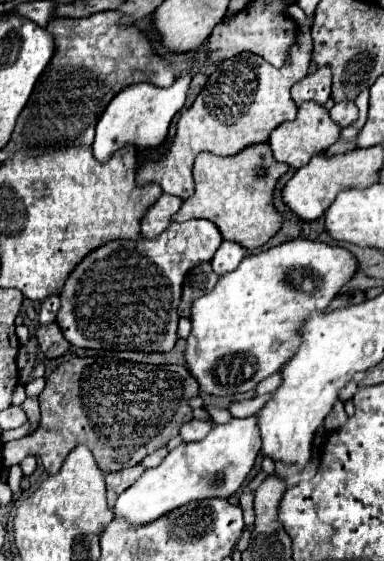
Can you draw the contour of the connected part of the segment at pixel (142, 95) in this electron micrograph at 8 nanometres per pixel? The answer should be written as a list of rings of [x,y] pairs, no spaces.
[[[186,74],[186,76],[178,78],[170,88],[158,88],[154,84],[142,82],[142,84],[132,84],[132,86],[126,86],[124,90],[120,90],[110,100],[108,108],[104,110],[102,118],[96,124],[96,138],[92,144],[94,156],[100,162],[104,162],[104,158],[114,154],[124,144],[134,144],[138,148],[158,146],[168,134],[168,126],[170,126],[174,114],[184,106],[190,80],[192,80],[192,76]]]

